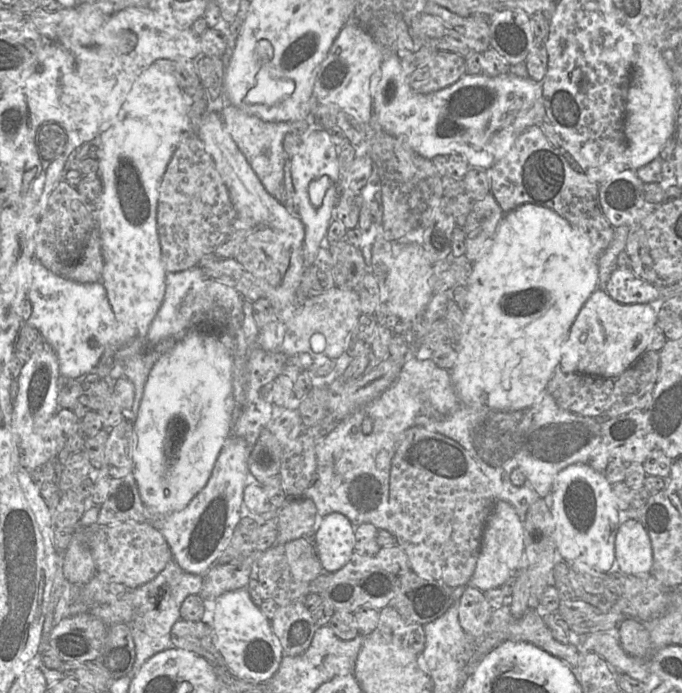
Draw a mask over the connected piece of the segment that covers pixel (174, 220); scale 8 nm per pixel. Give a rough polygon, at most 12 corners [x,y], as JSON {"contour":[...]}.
{"contour":[[185,131],[160,184],[166,272],[198,266],[237,216]]}

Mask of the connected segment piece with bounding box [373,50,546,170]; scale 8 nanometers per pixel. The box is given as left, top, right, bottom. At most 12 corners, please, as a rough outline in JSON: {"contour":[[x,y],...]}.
{"contour":[[385,54],[382,128],[489,170],[546,120],[543,84],[465,73],[413,91]]}

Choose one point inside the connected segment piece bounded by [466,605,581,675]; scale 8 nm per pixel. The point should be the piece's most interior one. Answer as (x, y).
(531, 627)

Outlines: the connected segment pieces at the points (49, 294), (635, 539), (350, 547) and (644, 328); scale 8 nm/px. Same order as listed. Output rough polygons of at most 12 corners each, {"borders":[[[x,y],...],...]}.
{"borders":[[[33,254],[27,274],[36,328],[60,375],[95,370],[117,350],[102,282],[78,283]],[[639,520],[619,526],[620,573],[650,573],[652,545]],[[339,512],[322,518],[313,542],[323,571],[354,553],[355,527]],[[596,289],[559,369],[616,379],[655,336],[649,304]]]}

